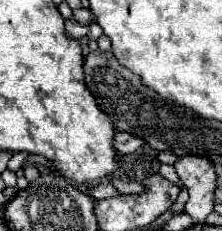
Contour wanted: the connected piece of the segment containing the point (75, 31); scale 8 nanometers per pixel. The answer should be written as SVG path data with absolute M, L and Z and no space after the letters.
M68 19L68 21L66 21L66 33L68 33L72 39L82 39L84 35L88 35L88 27L78 25L74 19Z

